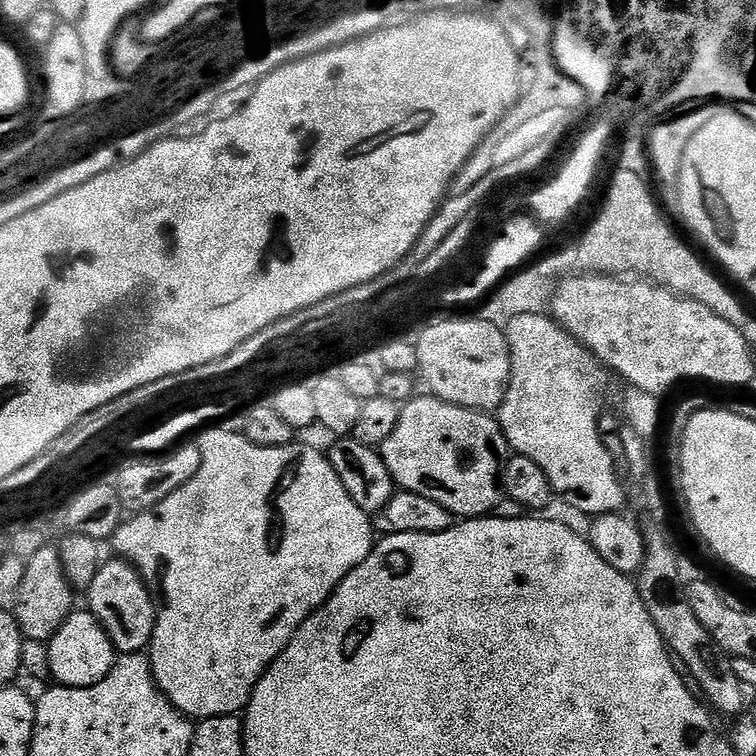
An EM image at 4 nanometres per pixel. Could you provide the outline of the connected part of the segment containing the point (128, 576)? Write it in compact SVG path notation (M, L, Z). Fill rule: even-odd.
M105 559L101 563L98 574L94 574L94 582L90 582L90 586L86 589L88 596L86 608L104 627L117 653L135 656L143 653L152 643L158 604L154 599L153 589L145 584L135 566L126 560L111 559Z

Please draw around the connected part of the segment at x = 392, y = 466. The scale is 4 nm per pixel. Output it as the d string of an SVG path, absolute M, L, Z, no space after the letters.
M431 394L423 395L417 395L401 407L398 426L394 426L394 434L390 434L390 438L386 438L386 442L380 445L378 449L380 457L384 459L386 466L390 470L392 481L396 483L397 489L405 492L413 492L414 494L422 494L422 498L430 498L430 502L438 502L438 506L450 510L453 516L457 518L483 518L491 514L494 506L498 506L498 502L505 499L504 467L508 464L510 455L508 440L504 437L503 430L500 429L499 419L487 412L482 412L474 408L463 408L457 404L439 400L438 397Z

